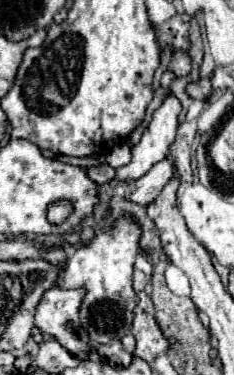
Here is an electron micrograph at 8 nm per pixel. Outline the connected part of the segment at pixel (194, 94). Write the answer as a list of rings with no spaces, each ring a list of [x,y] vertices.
[[[199,80],[199,82],[191,82],[187,86],[187,92],[191,98],[197,100],[205,100],[211,94],[211,80]]]

